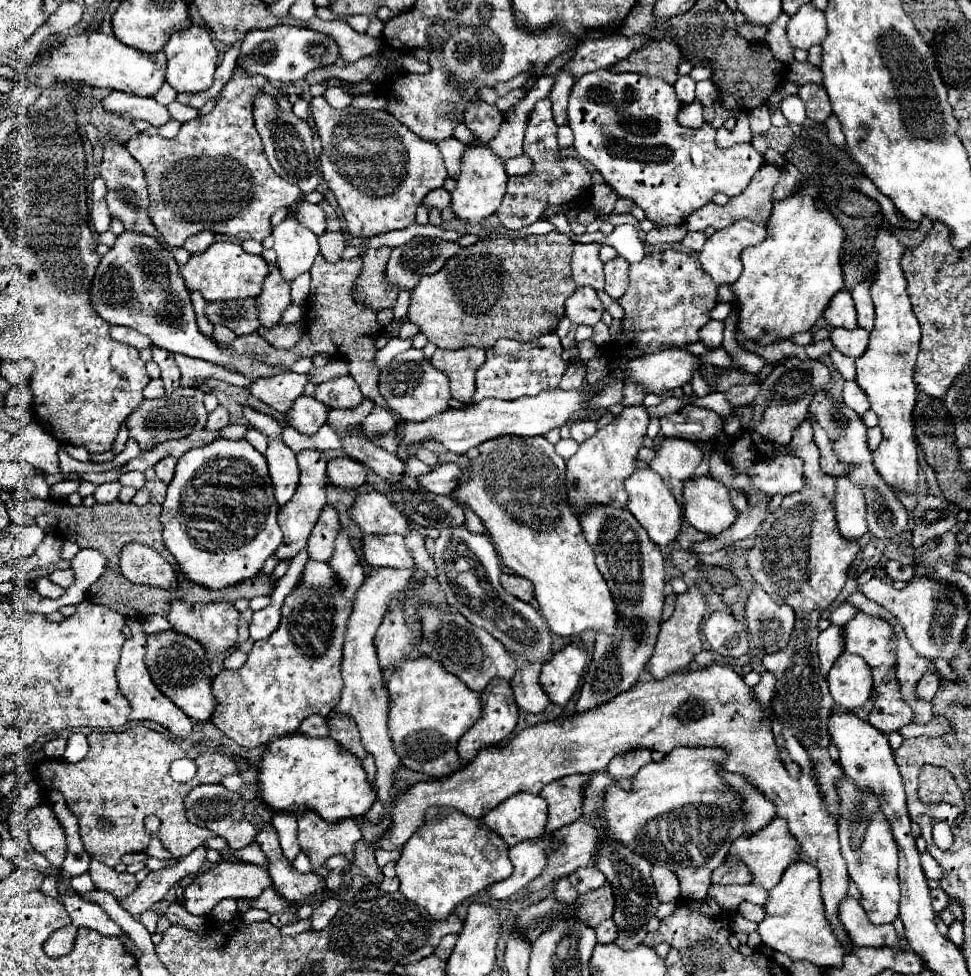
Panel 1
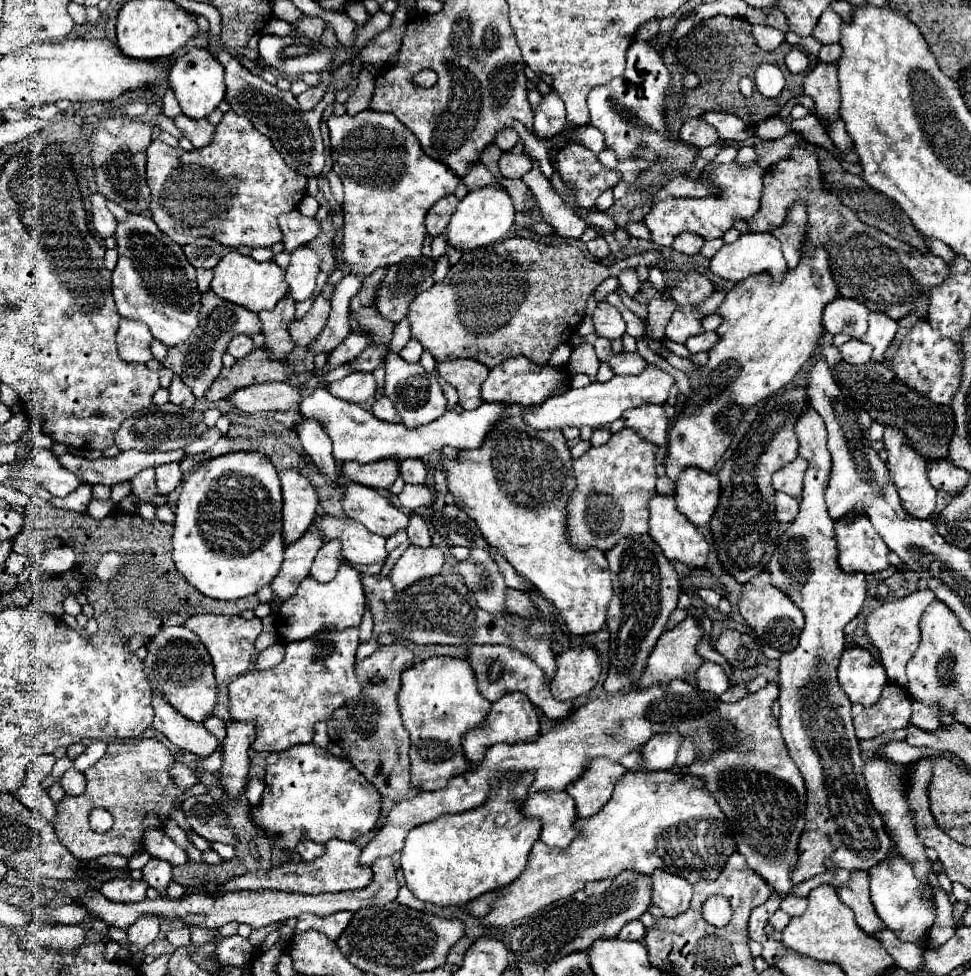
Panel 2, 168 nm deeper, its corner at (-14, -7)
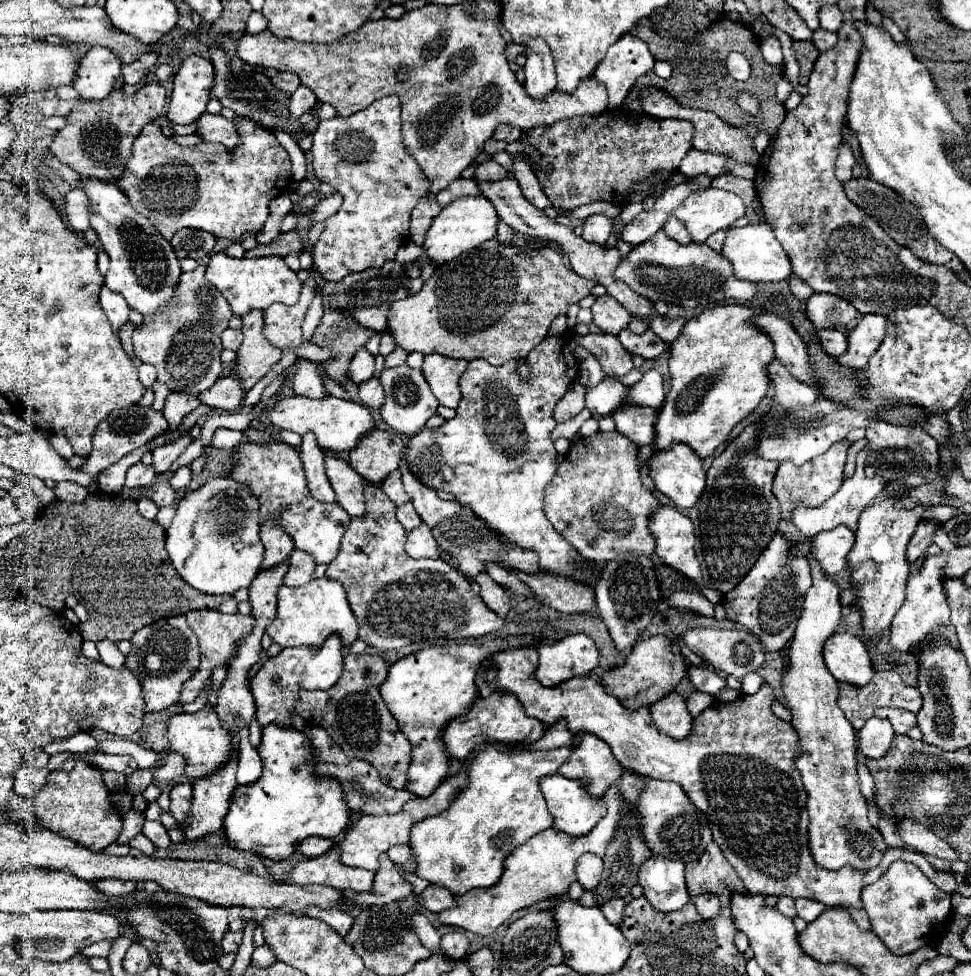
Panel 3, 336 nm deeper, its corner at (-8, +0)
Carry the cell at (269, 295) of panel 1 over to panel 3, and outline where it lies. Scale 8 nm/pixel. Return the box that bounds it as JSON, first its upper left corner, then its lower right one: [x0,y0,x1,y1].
[233,311,281,391]

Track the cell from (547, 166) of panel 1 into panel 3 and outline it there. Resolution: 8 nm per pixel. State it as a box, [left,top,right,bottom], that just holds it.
[525,39,557,99]

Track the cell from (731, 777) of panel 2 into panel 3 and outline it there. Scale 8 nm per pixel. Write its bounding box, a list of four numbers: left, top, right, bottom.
[475,647,865,909]

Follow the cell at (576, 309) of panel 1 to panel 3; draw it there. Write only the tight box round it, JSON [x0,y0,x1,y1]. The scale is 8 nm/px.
[593,295,631,335]

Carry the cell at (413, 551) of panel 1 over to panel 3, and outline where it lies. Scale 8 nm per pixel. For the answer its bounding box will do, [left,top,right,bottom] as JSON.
[397,503,421,529]

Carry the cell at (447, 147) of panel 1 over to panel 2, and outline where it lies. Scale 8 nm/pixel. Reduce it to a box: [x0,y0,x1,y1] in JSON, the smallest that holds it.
[463,162,495,190]

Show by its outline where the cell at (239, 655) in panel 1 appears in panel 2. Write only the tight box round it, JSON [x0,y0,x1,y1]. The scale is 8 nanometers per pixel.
[255,642,285,670]

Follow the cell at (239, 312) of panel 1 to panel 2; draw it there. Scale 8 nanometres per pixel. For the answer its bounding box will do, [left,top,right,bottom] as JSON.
[163,292,261,398]

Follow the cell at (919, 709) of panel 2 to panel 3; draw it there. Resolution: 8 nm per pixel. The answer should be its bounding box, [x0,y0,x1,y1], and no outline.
[875,709,917,735]

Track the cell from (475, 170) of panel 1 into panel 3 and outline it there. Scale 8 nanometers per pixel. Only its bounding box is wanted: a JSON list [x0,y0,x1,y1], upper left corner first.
[423,195,499,265]

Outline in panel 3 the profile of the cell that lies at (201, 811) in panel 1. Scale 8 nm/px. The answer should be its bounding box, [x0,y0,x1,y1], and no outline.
[169,781,191,823]

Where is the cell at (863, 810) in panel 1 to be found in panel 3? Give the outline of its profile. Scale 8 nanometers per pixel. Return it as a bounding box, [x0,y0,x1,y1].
[861,861,953,955]

